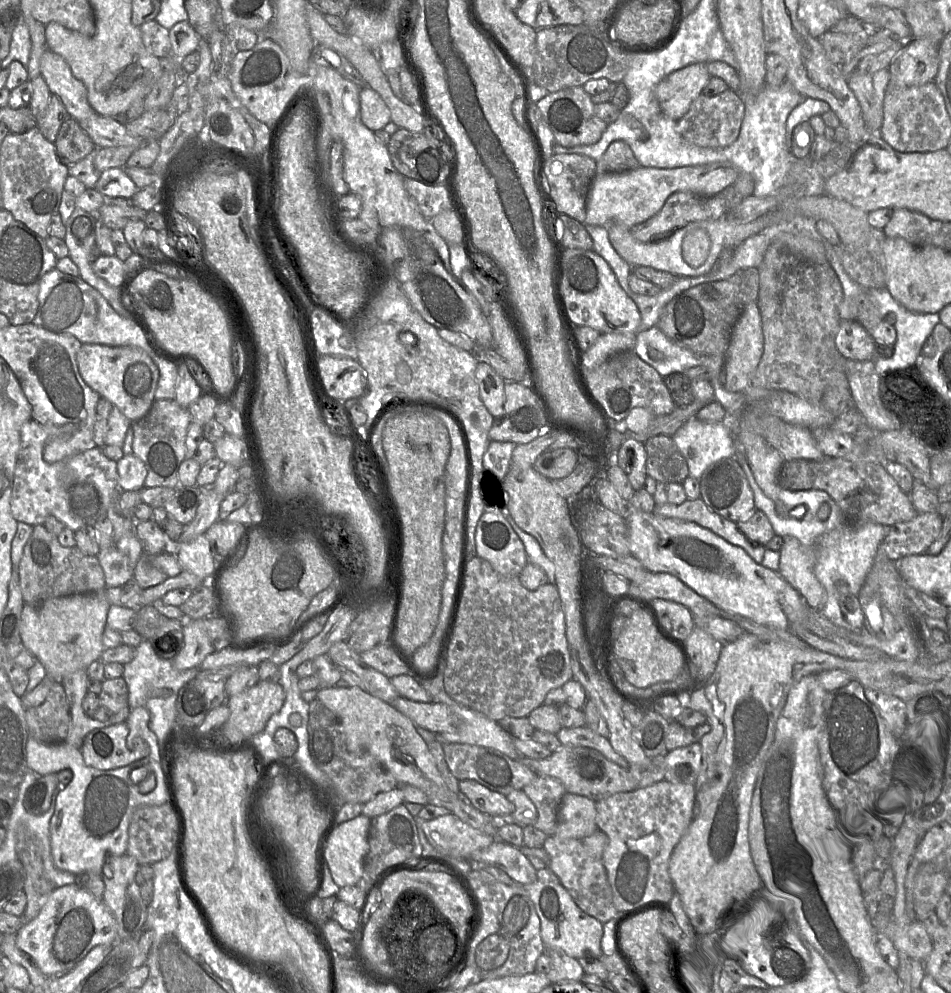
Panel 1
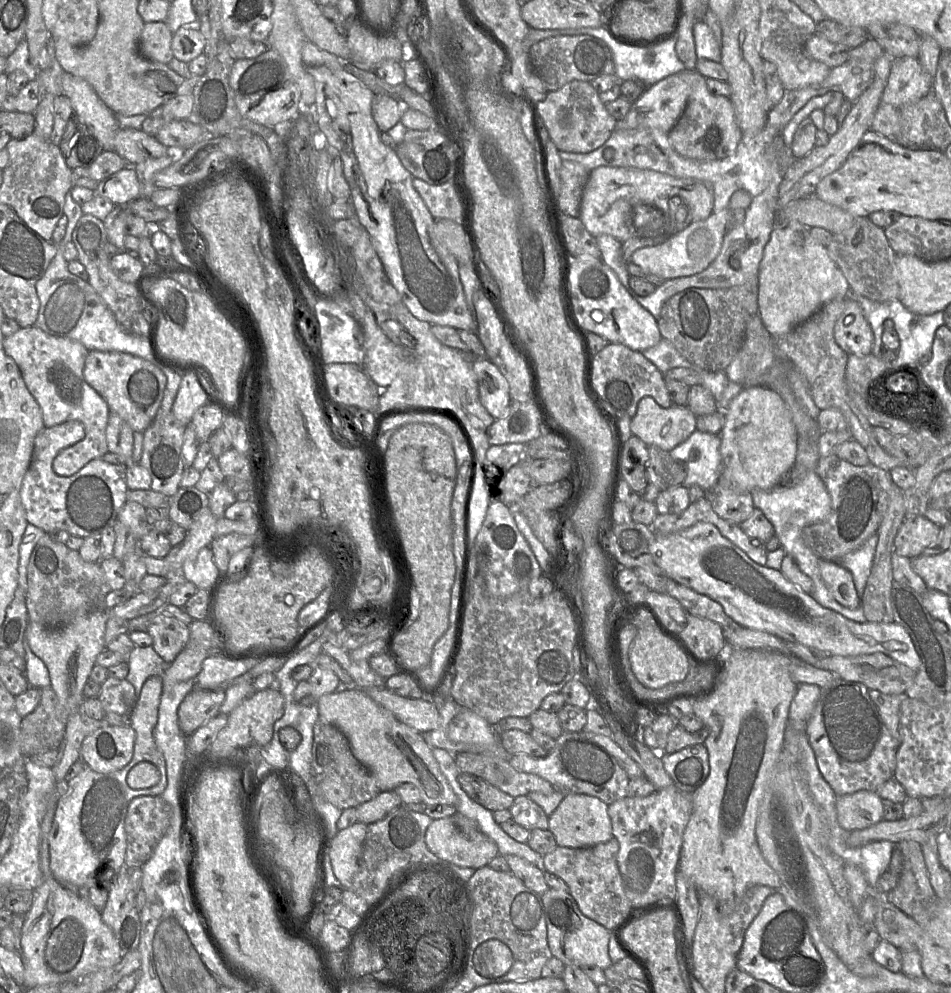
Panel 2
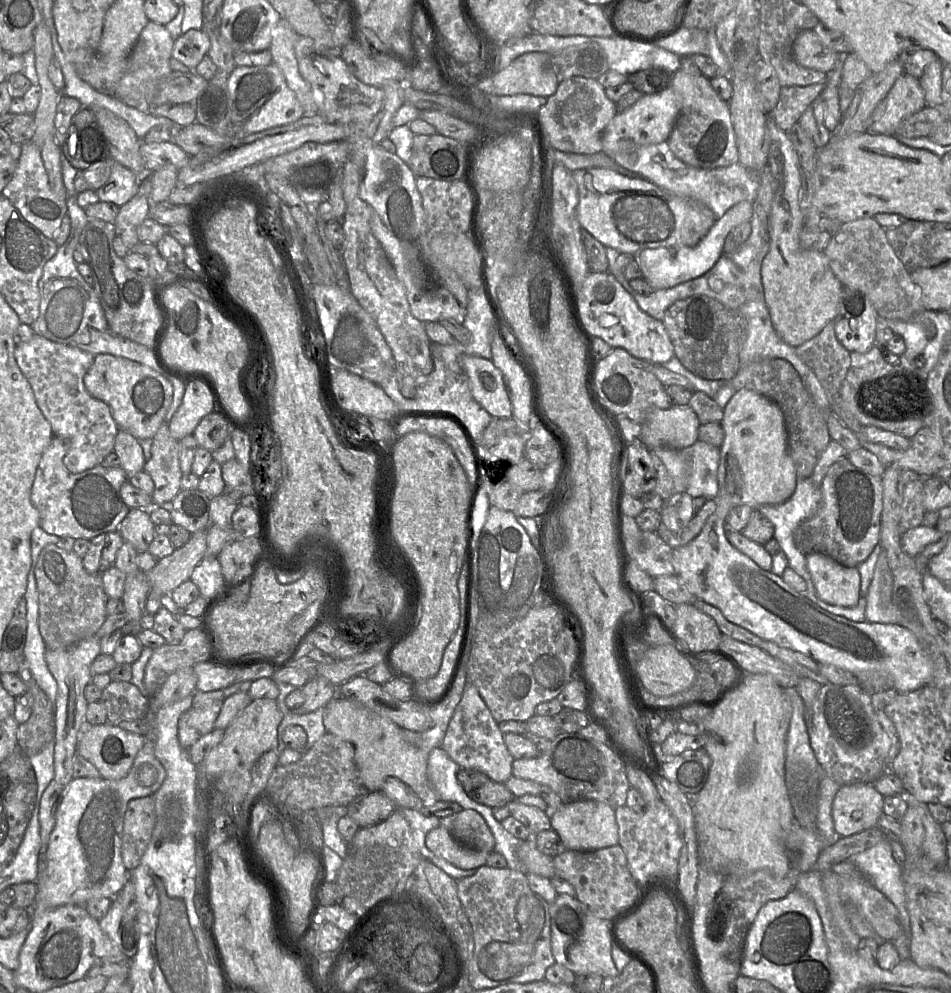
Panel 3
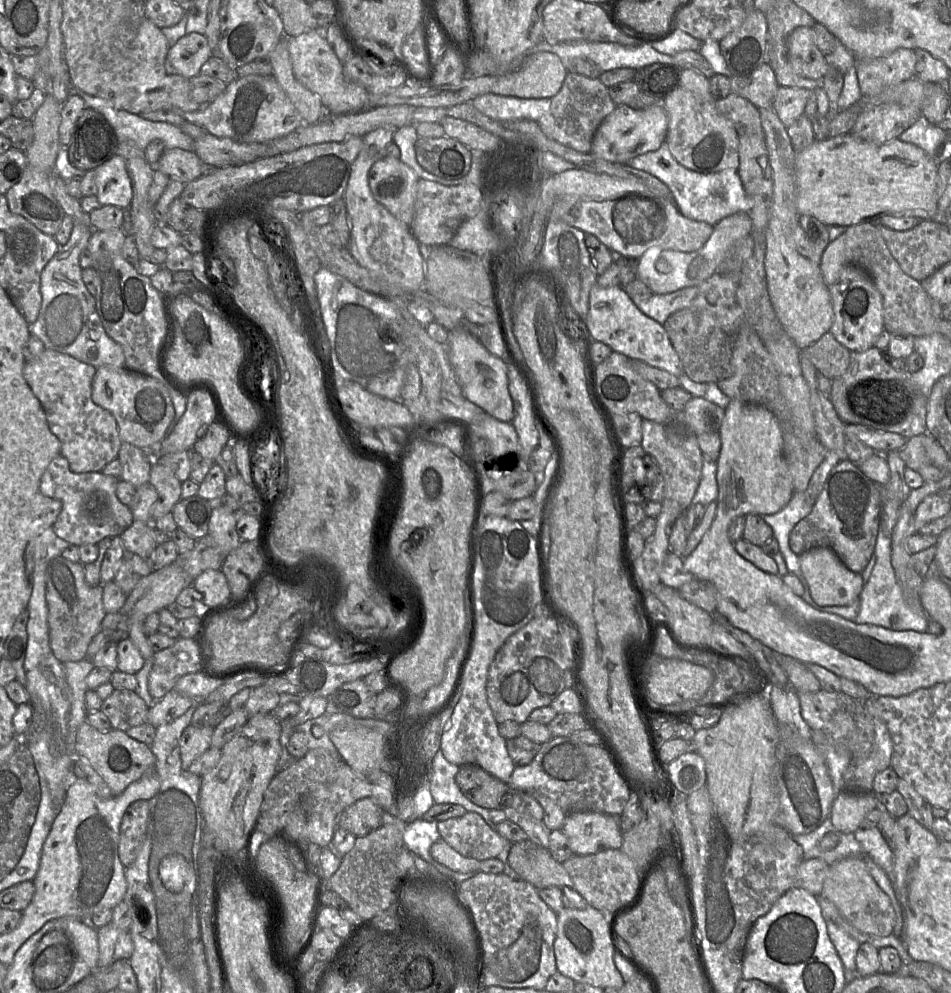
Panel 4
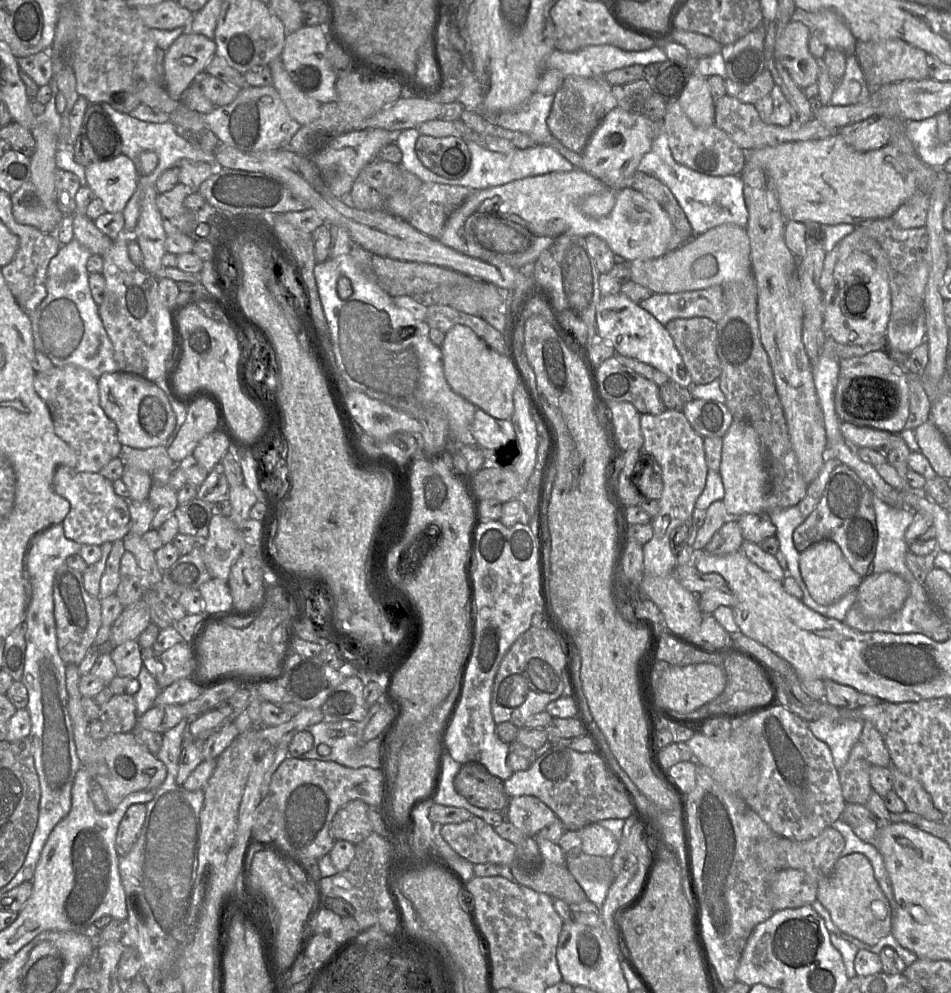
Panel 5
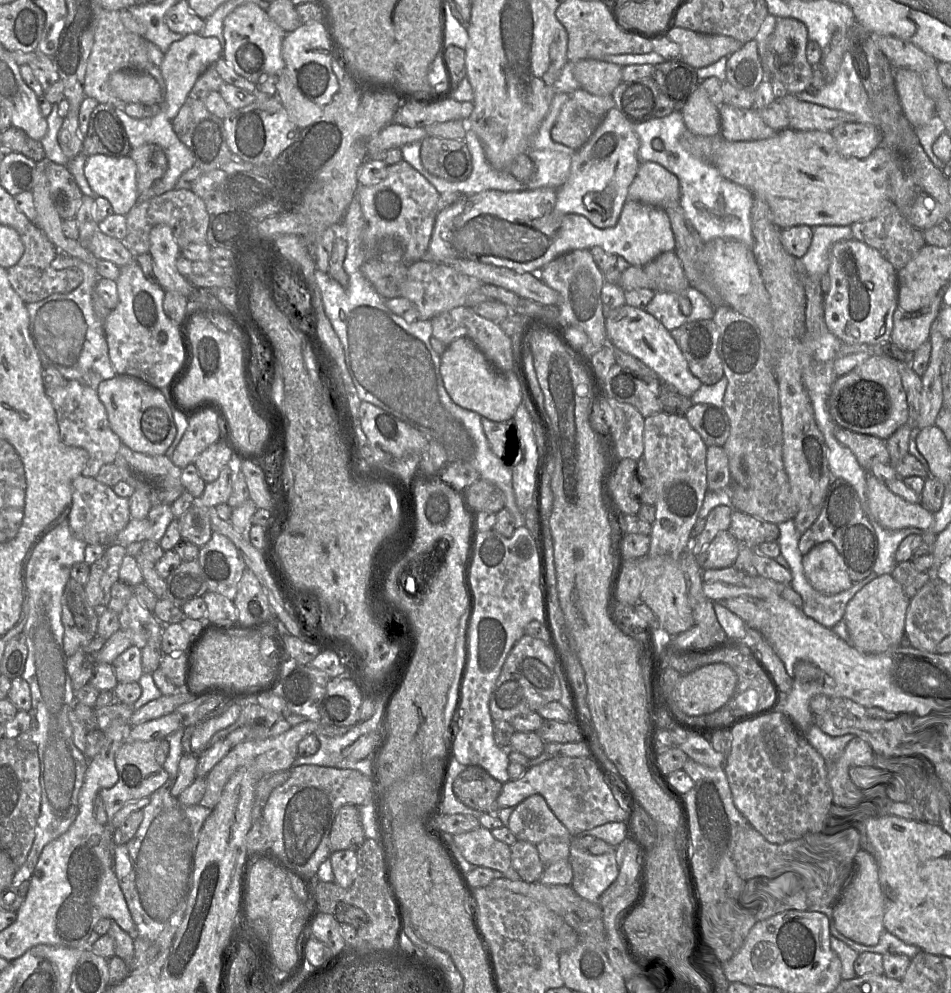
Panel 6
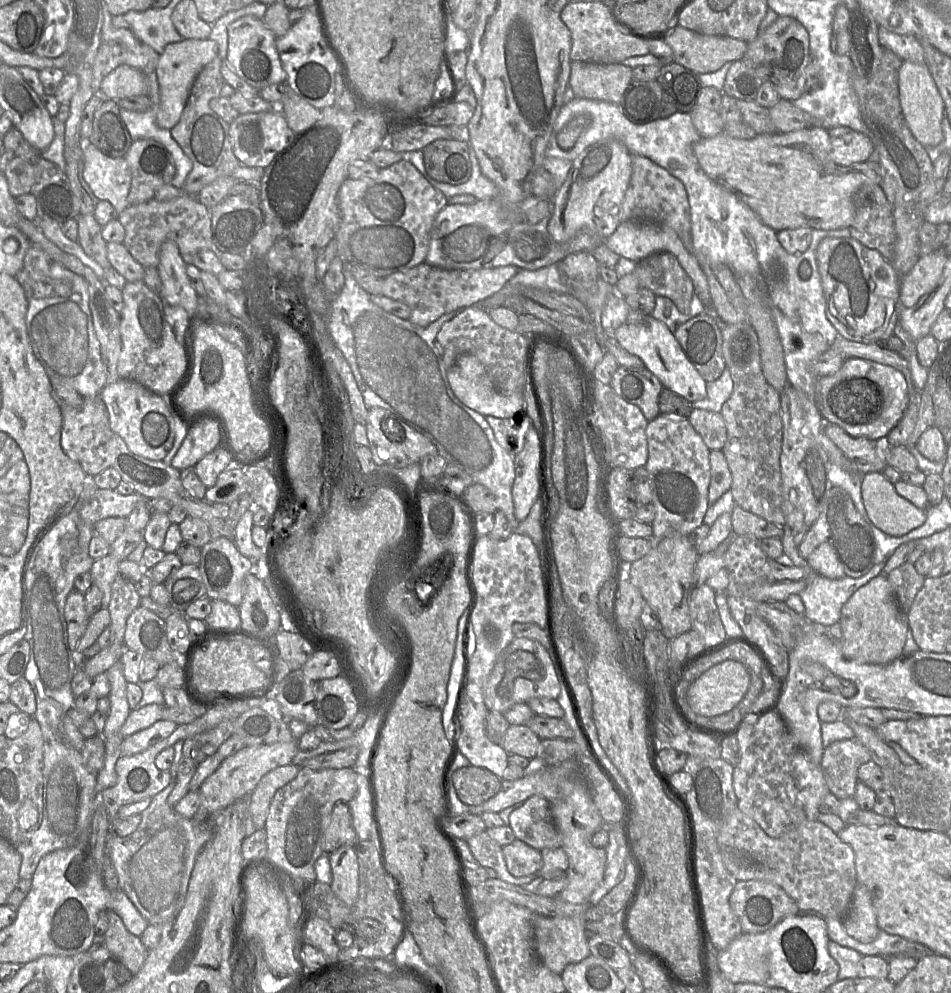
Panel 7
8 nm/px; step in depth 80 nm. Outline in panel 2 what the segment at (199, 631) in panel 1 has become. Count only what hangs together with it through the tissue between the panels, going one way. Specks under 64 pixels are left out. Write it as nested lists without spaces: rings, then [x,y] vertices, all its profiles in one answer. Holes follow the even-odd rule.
[[[186,646],[175,660],[167,665],[162,677],[162,686],[163,684],[195,680],[202,669],[203,661],[207,657],[207,652],[203,648]]]

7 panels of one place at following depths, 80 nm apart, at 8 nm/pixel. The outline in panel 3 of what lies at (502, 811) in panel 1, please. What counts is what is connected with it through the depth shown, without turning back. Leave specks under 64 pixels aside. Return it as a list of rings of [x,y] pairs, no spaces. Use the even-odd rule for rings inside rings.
[[[460,768],[456,778],[465,793],[481,805],[500,808],[508,805],[514,799],[513,794],[504,783],[496,782],[478,770]]]

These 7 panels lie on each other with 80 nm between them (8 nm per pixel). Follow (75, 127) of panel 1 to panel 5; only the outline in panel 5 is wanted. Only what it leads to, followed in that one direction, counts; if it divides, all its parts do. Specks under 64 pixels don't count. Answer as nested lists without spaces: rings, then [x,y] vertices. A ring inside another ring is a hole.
[[[90,104],[73,146],[74,160],[87,167],[122,154],[119,131],[100,104]]]

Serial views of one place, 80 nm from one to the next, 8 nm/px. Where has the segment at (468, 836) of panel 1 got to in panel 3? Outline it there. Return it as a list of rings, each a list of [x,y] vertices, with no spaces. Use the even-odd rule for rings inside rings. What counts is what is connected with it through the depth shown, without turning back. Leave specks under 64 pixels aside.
[[[442,826],[432,829],[426,835],[426,847],[437,857],[463,869],[478,869],[486,865],[491,852],[483,852],[458,842]]]

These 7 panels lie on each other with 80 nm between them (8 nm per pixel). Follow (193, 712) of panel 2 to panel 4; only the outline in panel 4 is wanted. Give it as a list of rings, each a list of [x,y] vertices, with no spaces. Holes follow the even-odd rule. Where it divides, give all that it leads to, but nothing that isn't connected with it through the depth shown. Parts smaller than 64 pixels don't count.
[[[189,725],[182,733],[179,746],[183,770],[188,770],[210,746],[214,728]]]

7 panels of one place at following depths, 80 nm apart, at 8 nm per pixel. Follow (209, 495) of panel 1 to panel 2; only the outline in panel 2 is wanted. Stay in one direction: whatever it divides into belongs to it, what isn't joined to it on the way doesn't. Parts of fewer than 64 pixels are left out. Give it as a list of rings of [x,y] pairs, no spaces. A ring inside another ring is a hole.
[[[207,507],[199,518],[187,529],[185,539],[178,545],[172,546],[164,560],[169,565],[171,575],[181,575],[182,566],[188,559],[195,559],[204,547],[210,547],[216,537],[218,518]]]

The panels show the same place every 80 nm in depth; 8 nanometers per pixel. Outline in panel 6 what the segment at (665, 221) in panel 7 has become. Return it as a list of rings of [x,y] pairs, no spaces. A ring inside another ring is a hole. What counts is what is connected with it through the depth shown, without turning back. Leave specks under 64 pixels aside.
[[[641,161],[628,188],[627,200],[659,207],[664,210],[669,203],[679,202],[678,178],[660,164]]]

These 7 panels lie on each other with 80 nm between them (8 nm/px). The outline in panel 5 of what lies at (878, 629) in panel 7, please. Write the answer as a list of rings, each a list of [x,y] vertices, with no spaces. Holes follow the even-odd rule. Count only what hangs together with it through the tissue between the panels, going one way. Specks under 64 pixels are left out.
[[[884,572],[864,577],[857,587],[856,600],[861,613],[873,619],[887,618],[899,611],[909,595],[909,587],[897,574]]]

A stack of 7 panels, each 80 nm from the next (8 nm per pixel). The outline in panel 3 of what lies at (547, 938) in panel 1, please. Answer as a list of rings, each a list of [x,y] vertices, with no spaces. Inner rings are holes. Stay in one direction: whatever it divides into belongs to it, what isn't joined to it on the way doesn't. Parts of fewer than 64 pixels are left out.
[[[558,894],[549,904],[551,949],[555,961],[570,969],[576,976],[597,974],[604,977],[617,976],[612,959],[612,942],[609,936],[608,920],[595,916],[576,897]]]

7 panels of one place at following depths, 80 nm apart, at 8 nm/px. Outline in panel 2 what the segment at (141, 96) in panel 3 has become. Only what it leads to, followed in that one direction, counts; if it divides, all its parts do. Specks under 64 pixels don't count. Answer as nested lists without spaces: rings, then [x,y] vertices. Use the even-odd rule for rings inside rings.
[[[165,21],[144,23],[139,37],[139,53],[148,60],[167,65],[174,57],[171,50],[172,36]]]

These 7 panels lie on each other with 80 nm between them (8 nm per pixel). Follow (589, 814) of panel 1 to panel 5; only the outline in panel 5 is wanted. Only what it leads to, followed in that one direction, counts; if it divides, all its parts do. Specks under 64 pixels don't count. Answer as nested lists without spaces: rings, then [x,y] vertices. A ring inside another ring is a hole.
[[[599,823],[588,824],[578,831],[582,839],[581,850],[587,855],[612,858],[618,849],[619,841]]]

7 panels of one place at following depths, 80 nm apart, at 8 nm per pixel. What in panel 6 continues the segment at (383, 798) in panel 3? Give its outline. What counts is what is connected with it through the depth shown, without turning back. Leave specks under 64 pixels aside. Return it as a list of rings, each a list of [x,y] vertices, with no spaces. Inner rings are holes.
[[[345,804],[339,808],[329,833],[330,852],[345,849],[356,851],[365,839],[358,806]]]

